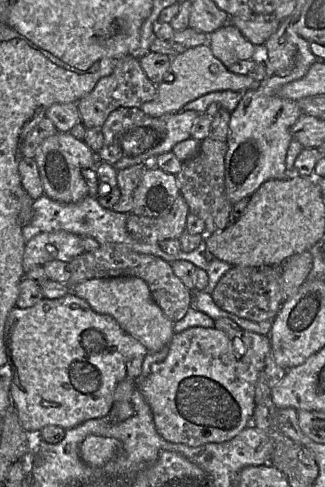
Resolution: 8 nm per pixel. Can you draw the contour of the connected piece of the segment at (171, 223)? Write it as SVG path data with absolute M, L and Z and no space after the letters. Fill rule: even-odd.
M180 194L166 215L154 218L129 213L126 229L140 243L159 245L163 240L180 238L186 228L188 213L188 204Z

